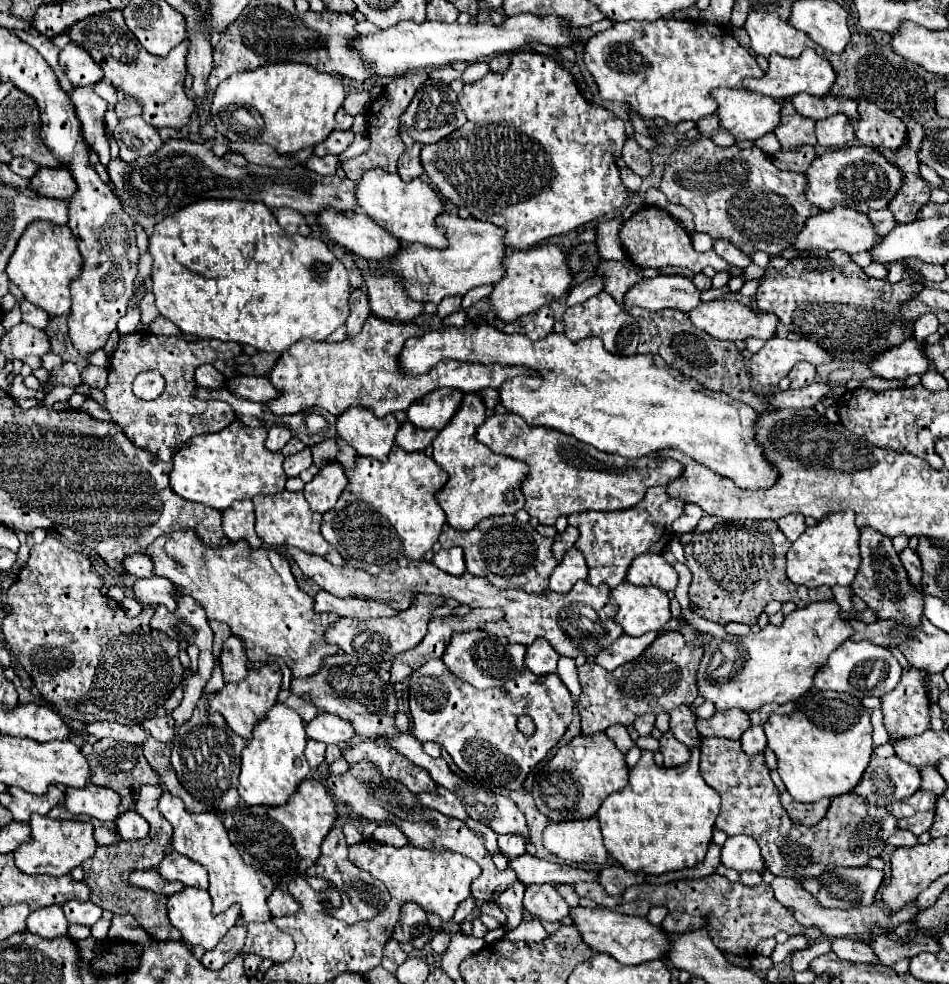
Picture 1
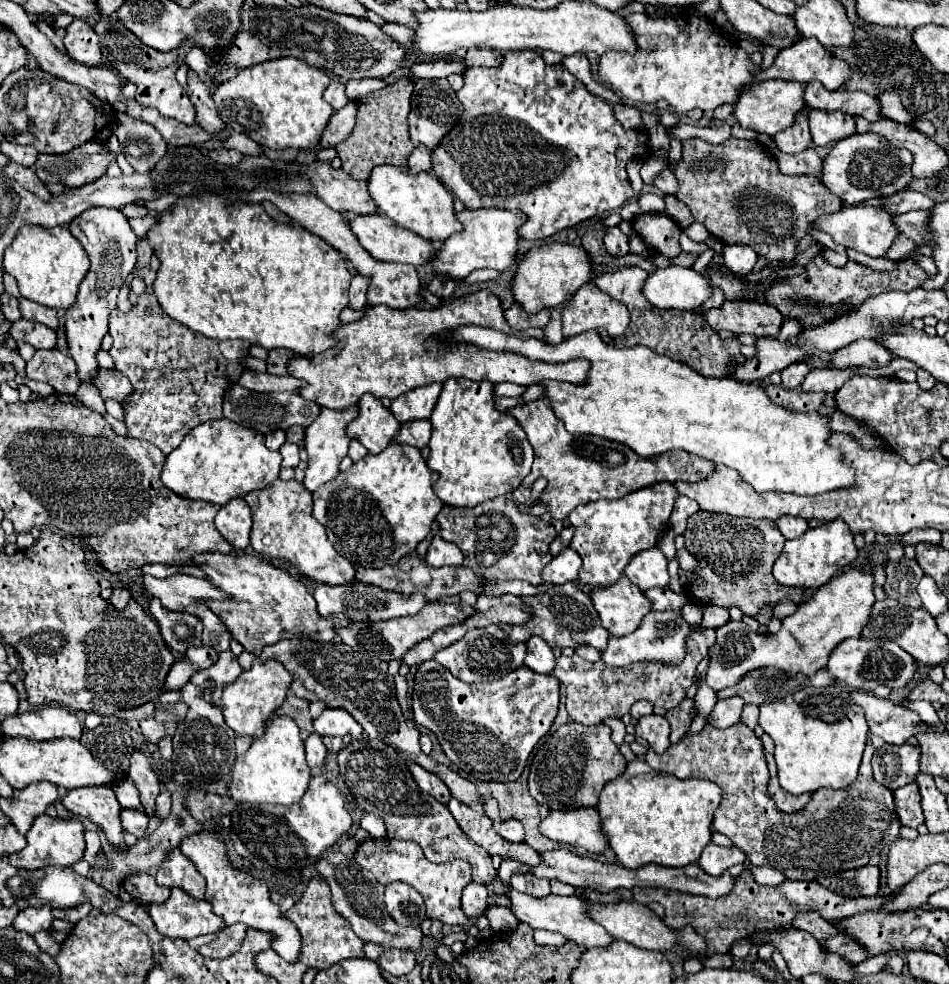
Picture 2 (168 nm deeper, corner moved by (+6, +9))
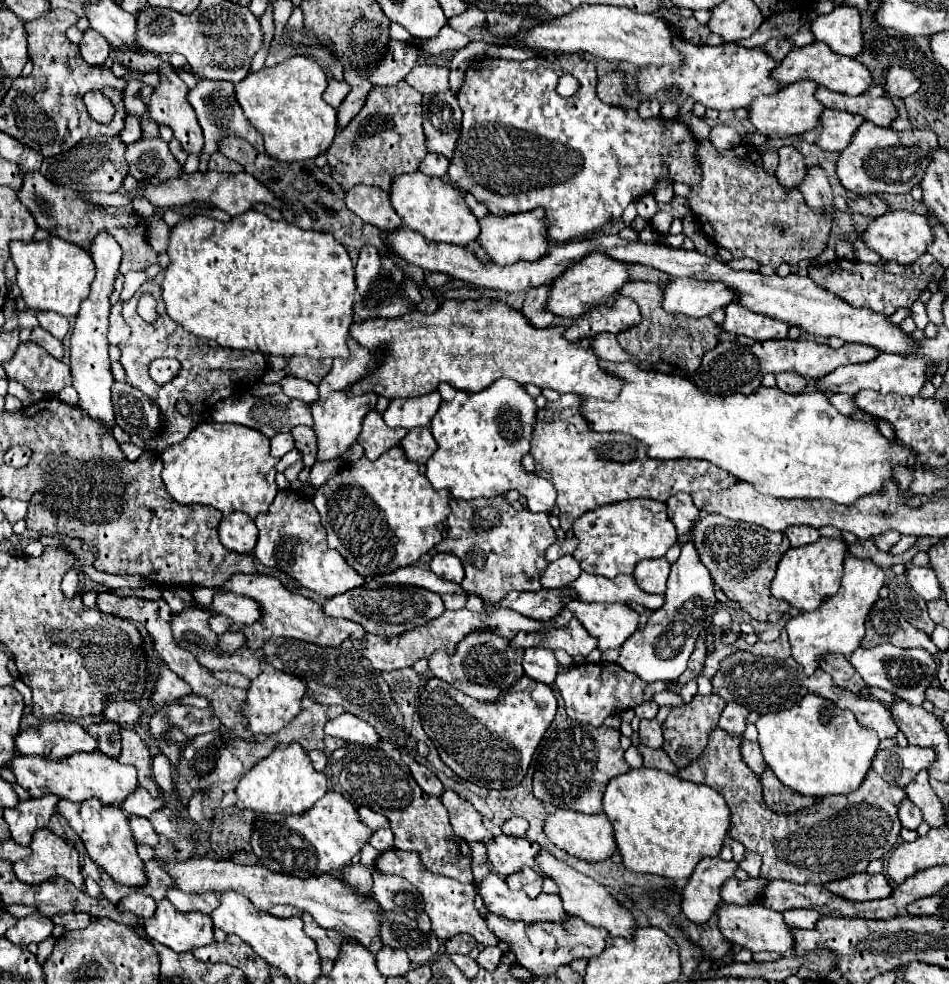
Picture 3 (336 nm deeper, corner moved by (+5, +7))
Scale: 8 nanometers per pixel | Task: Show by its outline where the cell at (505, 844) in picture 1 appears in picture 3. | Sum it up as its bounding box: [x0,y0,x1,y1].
[503,817,529,837]

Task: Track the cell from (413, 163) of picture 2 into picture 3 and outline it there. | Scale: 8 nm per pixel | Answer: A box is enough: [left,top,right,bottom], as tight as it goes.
[419,153,449,177]

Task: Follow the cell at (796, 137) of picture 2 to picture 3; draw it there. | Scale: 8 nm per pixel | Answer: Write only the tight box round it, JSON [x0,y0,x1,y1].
[775,145,807,193]

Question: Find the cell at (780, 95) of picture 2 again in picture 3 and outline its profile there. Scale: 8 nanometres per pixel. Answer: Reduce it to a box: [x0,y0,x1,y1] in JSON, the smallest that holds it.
[749,81,825,139]

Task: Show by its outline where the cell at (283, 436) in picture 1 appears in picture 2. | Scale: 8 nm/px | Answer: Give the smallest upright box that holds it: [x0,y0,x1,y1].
[266,429,286,451]

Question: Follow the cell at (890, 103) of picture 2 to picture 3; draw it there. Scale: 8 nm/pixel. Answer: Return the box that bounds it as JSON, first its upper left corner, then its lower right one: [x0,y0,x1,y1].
[885,67,919,97]

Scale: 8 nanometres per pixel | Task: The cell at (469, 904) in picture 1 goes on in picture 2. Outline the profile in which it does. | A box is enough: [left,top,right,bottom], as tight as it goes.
[462,883,488,917]

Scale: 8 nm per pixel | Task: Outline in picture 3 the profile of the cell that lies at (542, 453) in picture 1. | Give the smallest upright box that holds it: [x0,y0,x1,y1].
[531,395,737,531]

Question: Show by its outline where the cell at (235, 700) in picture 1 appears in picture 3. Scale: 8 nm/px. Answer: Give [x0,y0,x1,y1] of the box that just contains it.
[243,661,307,735]

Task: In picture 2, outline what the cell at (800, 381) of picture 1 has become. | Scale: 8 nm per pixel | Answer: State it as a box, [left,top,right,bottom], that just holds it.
[780,361,810,389]

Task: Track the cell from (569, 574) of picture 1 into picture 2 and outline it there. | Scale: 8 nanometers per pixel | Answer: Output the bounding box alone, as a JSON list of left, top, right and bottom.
[542,547,582,585]

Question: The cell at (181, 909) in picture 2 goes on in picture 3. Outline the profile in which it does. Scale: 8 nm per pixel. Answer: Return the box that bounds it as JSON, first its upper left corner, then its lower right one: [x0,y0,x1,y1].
[143,899,213,953]

